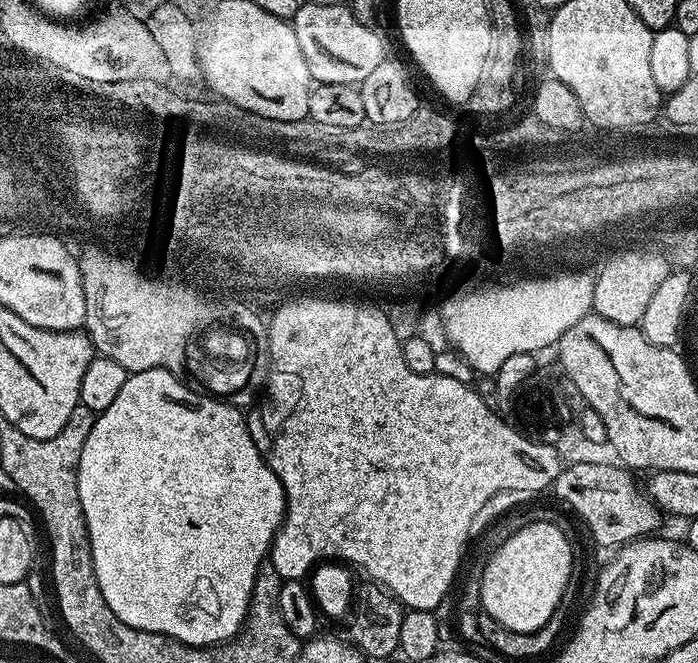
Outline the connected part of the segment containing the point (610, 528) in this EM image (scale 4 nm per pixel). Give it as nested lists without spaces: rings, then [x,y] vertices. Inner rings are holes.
[[[593,462],[568,464],[561,467],[554,493],[584,519],[594,543],[616,550],[641,538],[651,537],[662,524],[660,509],[649,498],[647,491],[636,485],[632,476],[635,475],[625,467],[602,466]]]

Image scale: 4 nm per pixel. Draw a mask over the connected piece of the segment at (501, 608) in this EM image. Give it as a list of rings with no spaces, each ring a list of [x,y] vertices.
[[[536,521],[524,526],[522,530],[503,542],[501,548],[490,558],[482,574],[480,607],[490,618],[515,632],[533,632],[542,626],[561,607],[560,599],[564,596],[572,580],[572,555],[568,536],[550,522]]]

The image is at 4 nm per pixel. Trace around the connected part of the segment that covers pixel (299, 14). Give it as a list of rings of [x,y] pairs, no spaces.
[[[301,3],[291,20],[294,38],[302,49],[302,58],[310,66],[310,74],[316,84],[354,84],[359,86],[386,58],[384,40],[375,27],[358,22],[351,7],[344,4]]]

